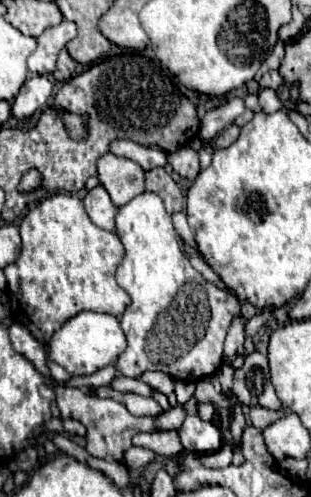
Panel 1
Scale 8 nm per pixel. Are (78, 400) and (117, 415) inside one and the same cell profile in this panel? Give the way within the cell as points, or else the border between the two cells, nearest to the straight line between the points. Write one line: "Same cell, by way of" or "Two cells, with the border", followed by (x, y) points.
Same cell, by way of (93, 402)

